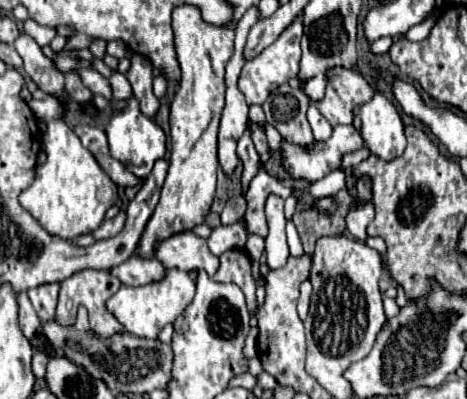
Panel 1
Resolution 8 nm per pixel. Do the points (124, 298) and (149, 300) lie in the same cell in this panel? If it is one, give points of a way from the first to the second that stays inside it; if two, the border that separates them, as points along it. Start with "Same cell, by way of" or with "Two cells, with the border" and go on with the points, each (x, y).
Same cell, by way of (136, 304)

